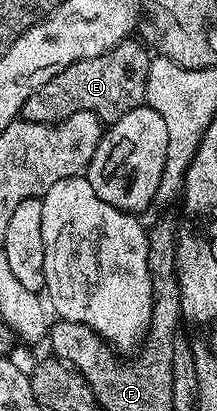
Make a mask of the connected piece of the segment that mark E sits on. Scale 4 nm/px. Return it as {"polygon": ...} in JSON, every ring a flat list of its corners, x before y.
{"polygon":[[127,39,106,53,72,63,72,67,64,67,60,75,48,79,44,87,37,89,26,100,20,114,21,120,56,125,76,115,76,111,92,111,103,123,119,121,128,115,128,111,140,107,146,99,152,53,143,45,137,45,134,39]]}

